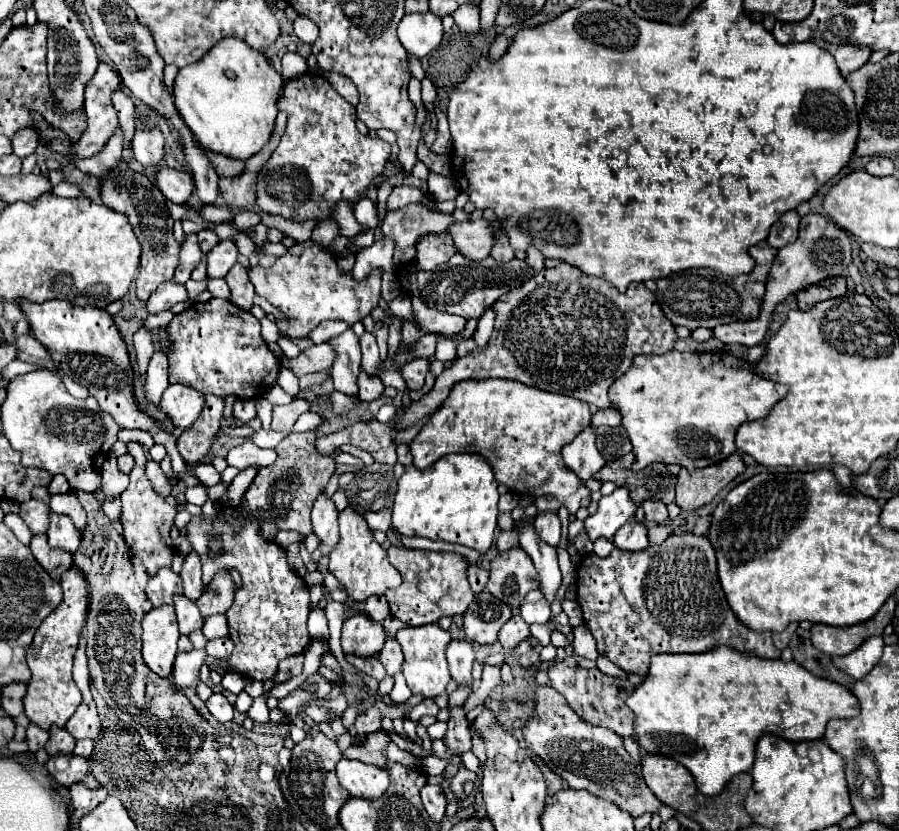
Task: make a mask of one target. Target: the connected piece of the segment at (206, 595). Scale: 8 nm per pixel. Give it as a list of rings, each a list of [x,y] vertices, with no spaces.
[[[227,572],[217,574],[213,578],[213,582],[209,584],[209,590],[203,592],[199,596],[199,600],[195,602],[201,616],[209,618],[213,614],[223,614],[233,602],[233,592],[235,592],[235,588],[233,588],[233,582],[231,582],[229,574]]]

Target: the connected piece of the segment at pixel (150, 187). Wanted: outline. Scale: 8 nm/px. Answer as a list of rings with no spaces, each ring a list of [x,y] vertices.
[[[119,160],[119,164],[109,170],[109,176],[99,182],[101,182],[99,194],[101,194],[103,204],[129,216],[135,236],[139,238],[139,242],[143,246],[135,284],[137,284],[137,298],[145,302],[157,286],[161,286],[173,278],[175,266],[179,262],[179,244],[173,238],[175,220],[171,218],[171,214],[165,206],[165,198],[163,198],[161,190],[147,176],[131,170],[125,160]]]

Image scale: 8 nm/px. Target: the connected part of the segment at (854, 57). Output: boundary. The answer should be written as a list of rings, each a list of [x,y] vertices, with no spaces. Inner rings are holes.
[[[821,42],[819,46],[825,48],[827,52],[831,52],[831,56],[835,58],[837,68],[843,76],[861,68],[871,54],[871,50],[863,50],[863,46],[831,46],[827,42]]]

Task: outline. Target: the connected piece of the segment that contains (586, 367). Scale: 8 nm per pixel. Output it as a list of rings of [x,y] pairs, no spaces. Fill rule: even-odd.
[[[567,264],[545,268],[521,288],[503,294],[495,302],[495,314],[495,334],[491,334],[487,346],[475,348],[443,370],[429,394],[403,408],[395,430],[411,428],[431,416],[449,396],[453,384],[469,378],[515,380],[583,400],[595,408],[611,408],[607,390],[629,370],[633,358],[637,354],[665,354],[677,340],[673,324],[663,316],[643,282],[641,286],[631,282],[627,292],[621,294],[611,282],[587,276]]]

